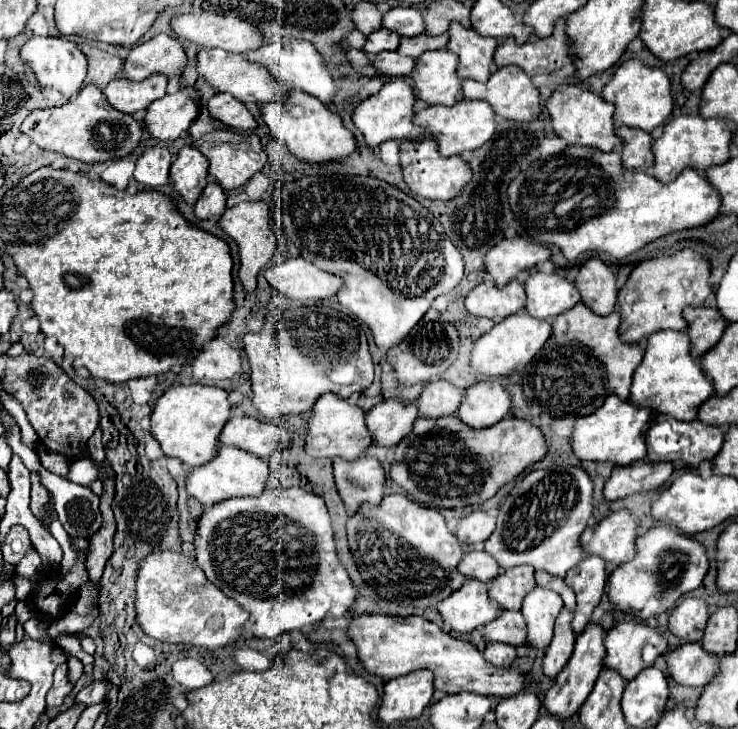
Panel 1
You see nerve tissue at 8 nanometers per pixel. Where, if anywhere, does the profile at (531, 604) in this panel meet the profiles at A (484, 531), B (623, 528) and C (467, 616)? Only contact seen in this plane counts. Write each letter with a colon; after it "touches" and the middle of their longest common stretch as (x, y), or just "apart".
A: apart
B: apart
C: apart

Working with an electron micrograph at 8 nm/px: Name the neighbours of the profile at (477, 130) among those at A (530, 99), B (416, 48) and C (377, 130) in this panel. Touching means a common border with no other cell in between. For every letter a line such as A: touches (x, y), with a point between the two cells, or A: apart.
A: touches (485, 101)
B: apart
C: touches (420, 125)

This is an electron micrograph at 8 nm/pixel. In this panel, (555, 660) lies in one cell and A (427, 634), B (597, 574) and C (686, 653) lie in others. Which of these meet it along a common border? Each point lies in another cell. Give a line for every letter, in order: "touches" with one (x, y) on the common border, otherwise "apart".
A: apart
B: touches (571, 624)
C: apart

